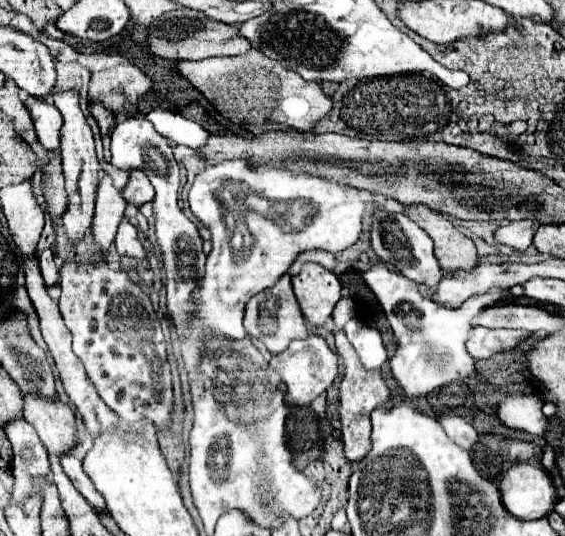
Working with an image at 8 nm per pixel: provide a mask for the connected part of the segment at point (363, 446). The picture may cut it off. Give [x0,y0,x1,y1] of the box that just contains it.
[334,330,392,462]

